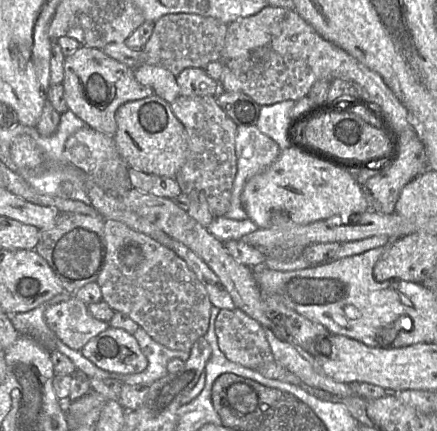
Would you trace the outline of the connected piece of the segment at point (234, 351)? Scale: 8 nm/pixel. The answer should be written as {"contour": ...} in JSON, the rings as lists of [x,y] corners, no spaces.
{"contour":[[[220,309],[214,329],[220,350],[231,362],[257,371],[275,361],[263,328],[244,311]]]}

